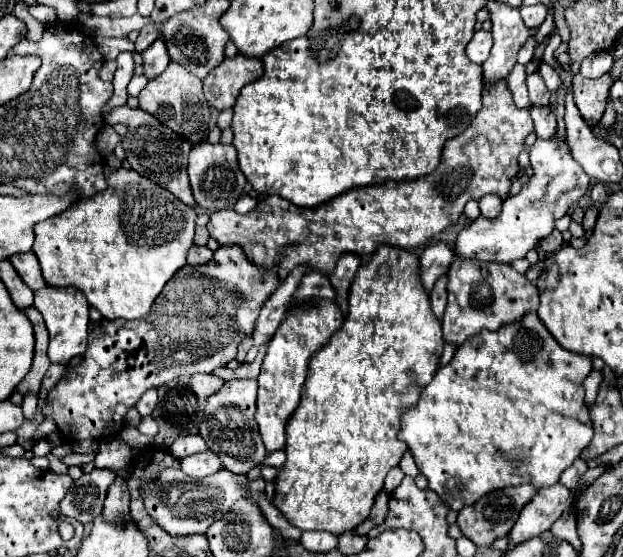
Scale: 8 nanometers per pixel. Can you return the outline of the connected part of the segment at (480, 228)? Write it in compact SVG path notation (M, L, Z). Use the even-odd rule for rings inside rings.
M555 138L537 140L529 154L535 170L529 184L517 196L503 200L503 212L497 218L479 216L459 232L455 238L455 254L459 258L501 264L525 258L525 254L535 248L539 240L555 230L555 220L565 216L567 210L589 190L589 176L573 160L567 144L557 144Z

